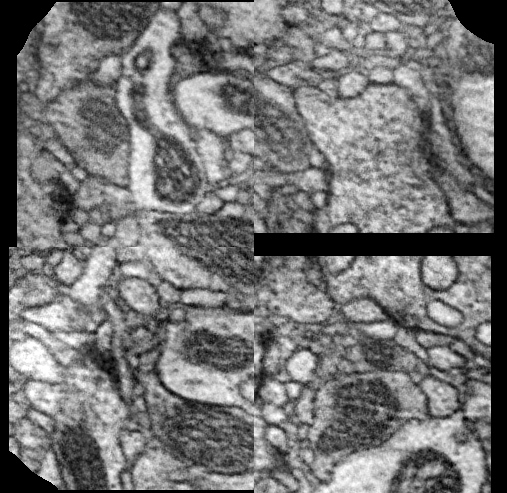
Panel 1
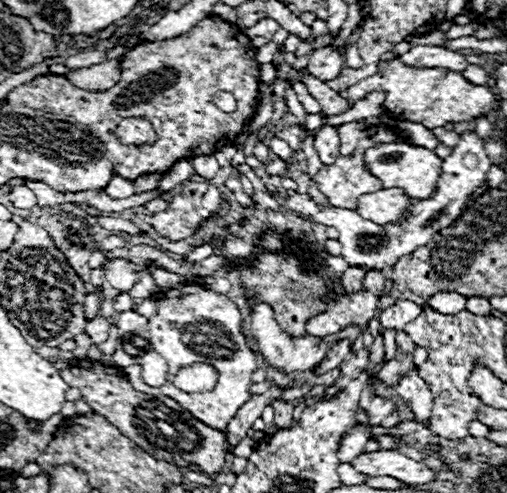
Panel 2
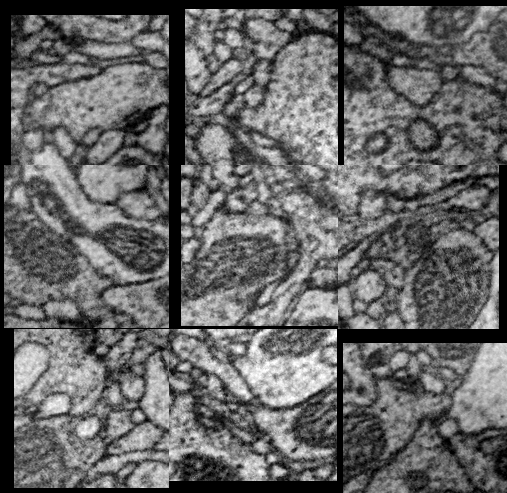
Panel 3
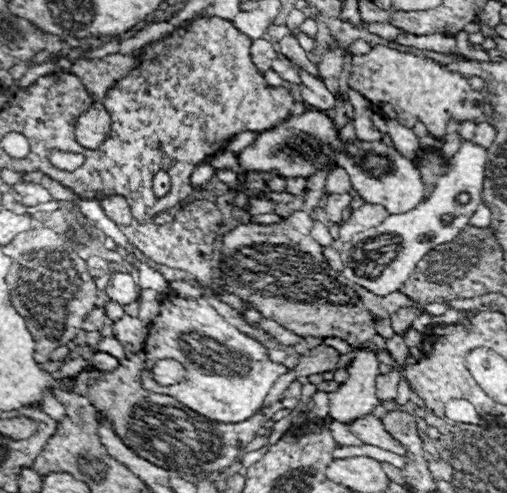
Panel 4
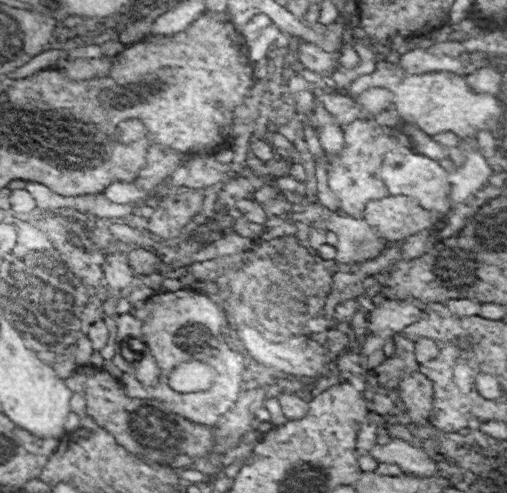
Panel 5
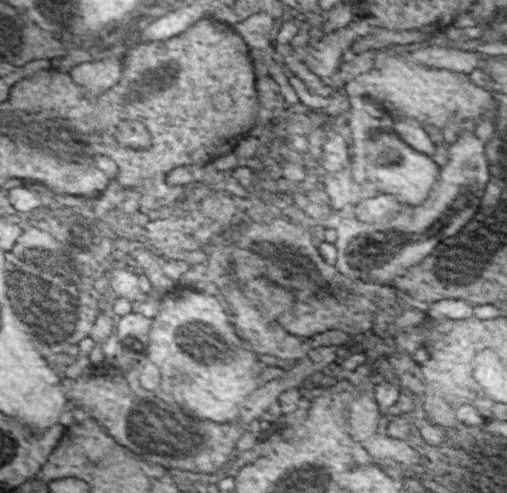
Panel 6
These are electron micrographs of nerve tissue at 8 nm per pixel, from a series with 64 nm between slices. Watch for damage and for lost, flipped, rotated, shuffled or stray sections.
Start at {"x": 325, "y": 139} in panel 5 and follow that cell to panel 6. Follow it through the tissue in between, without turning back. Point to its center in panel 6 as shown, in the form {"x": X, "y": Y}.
{"x": 335, "y": 157}

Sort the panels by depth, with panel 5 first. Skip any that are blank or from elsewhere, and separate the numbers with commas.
5, 2, 6, 3, 4, 1

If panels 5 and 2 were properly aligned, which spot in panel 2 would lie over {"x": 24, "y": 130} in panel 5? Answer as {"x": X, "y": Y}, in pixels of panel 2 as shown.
{"x": 24, "y": 132}

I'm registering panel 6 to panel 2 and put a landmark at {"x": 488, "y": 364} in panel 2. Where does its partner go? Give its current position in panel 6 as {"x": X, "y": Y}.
{"x": 493, "y": 363}

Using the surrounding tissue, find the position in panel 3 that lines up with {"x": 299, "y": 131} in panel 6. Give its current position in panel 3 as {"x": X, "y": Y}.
{"x": 222, "y": 140}

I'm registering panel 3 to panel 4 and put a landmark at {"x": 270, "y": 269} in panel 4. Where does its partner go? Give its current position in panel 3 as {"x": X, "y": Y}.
{"x": 249, "y": 260}

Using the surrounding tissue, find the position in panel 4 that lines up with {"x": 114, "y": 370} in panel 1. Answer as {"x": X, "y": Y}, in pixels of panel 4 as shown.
{"x": 289, "y": 431}

